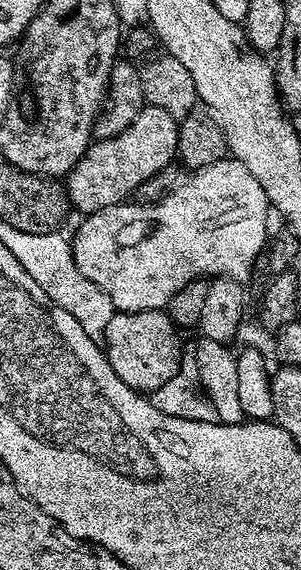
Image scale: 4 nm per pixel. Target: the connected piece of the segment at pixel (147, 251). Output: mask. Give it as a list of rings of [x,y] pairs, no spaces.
[[[233,157],[221,159],[207,167],[199,167],[191,175],[194,176],[191,179],[183,178],[179,182],[178,188],[158,203],[143,205],[141,203],[127,201],[112,205],[108,209],[100,209],[96,213],[85,216],[81,220],[83,223],[79,225],[78,232],[72,235],[76,269],[80,269],[80,273],[84,273],[84,277],[88,277],[88,281],[92,281],[92,285],[100,285],[100,289],[104,289],[104,293],[108,293],[115,312],[163,310],[163,308],[170,304],[172,297],[176,293],[180,293],[180,289],[184,289],[184,285],[188,285],[194,279],[217,277],[220,279],[246,281],[246,278],[250,275],[250,270],[254,267],[254,262],[258,258],[260,260],[263,258],[264,252],[268,247],[268,238],[266,239],[266,218],[272,215],[272,211],[266,202],[264,189],[260,189],[260,181],[256,181],[256,177],[252,177],[252,173],[248,173],[245,165],[239,159]]]

